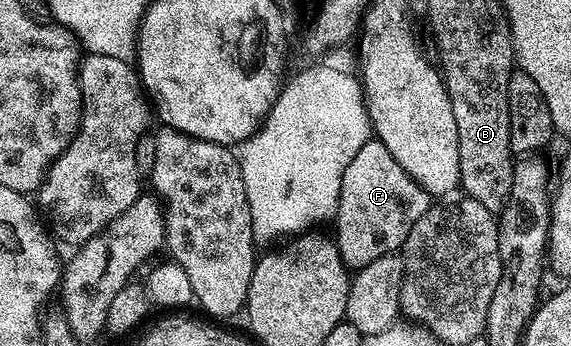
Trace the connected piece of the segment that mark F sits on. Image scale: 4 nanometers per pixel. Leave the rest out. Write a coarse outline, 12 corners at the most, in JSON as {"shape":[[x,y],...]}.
{"shape":[[369,140],[341,176],[333,241],[357,271],[433,205]]}

